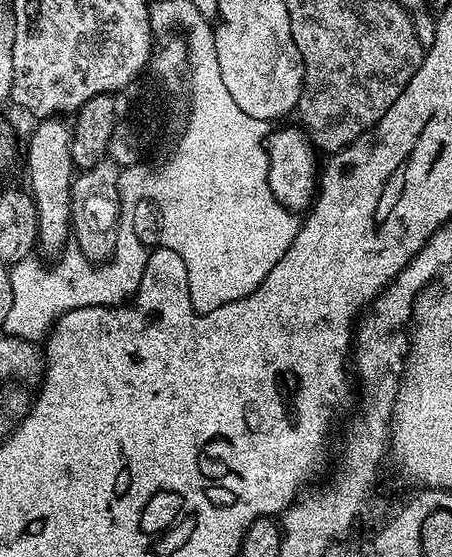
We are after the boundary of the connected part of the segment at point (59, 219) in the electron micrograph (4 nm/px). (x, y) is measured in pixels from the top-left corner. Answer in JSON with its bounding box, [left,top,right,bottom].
[27,117,74,253]

